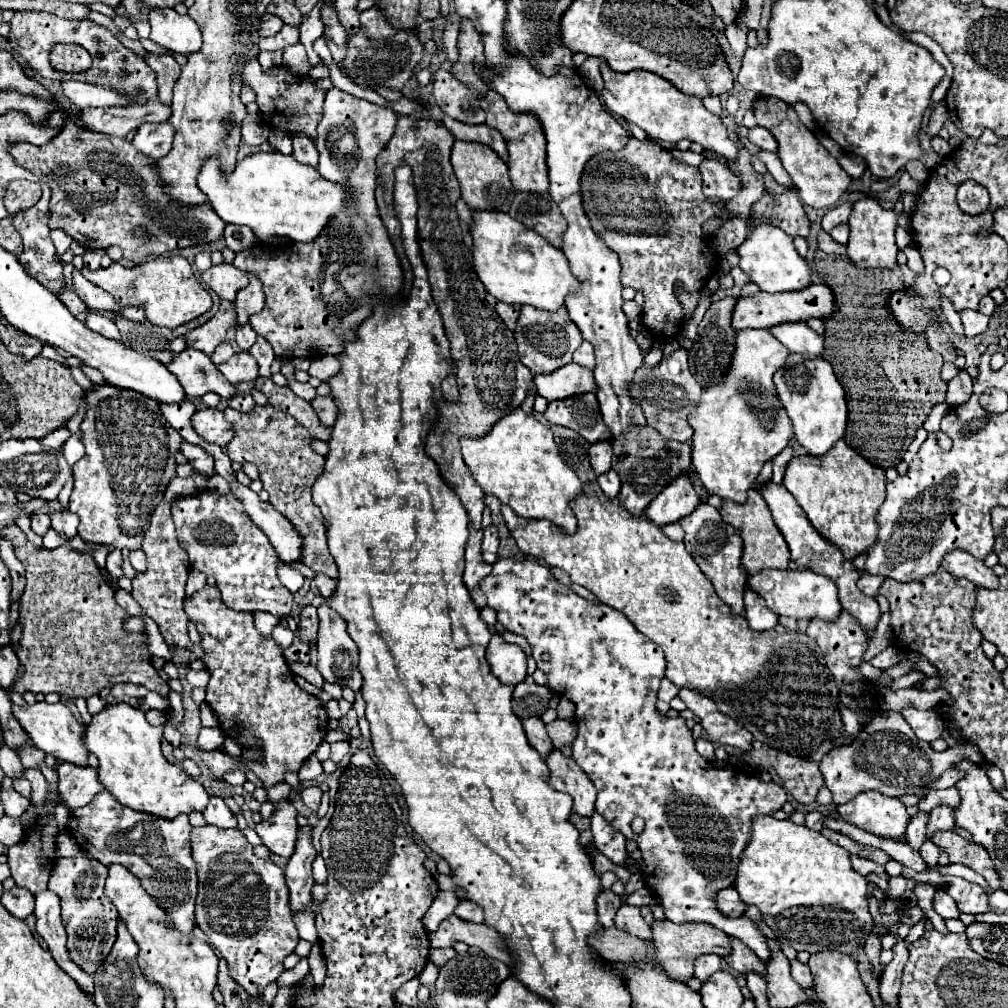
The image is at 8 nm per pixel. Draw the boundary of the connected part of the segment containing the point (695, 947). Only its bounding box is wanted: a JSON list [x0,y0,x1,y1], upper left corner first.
[652,920,732,982]

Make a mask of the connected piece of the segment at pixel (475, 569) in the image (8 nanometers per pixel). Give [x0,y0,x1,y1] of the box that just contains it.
[464,526,490,608]

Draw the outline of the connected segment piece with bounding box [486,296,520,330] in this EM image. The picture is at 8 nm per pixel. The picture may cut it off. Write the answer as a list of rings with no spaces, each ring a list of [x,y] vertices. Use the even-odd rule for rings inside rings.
[[[488,296],[486,298],[492,306],[494,306],[494,310],[498,312],[498,316],[502,318],[502,322],[510,328],[510,330],[514,330],[516,328],[516,320],[518,320],[518,314],[520,314],[520,306],[508,306],[506,302],[500,302],[500,300],[496,300],[496,298],[492,298],[492,296]]]

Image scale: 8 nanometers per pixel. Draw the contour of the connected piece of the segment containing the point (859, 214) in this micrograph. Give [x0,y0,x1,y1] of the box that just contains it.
[848,198,898,268]

